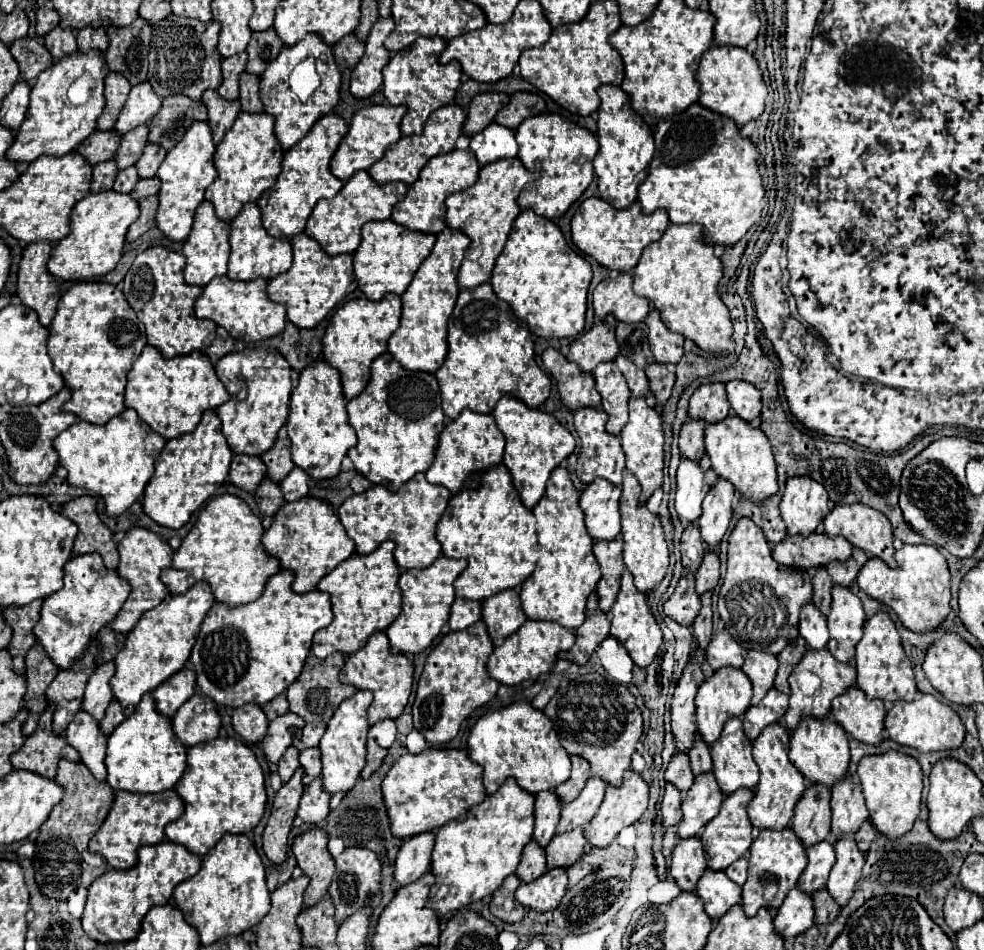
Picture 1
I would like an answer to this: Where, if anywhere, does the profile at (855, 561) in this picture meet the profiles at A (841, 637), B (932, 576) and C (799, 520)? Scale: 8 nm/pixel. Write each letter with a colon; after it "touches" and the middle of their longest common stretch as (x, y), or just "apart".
A: touches (841, 584)
B: touches (861, 567)
C: apart

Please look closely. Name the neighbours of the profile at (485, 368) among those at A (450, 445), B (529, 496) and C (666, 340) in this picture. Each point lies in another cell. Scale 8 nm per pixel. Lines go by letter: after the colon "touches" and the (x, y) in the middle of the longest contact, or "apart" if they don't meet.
A: touches (471, 410)
B: touches (517, 398)
C: apart

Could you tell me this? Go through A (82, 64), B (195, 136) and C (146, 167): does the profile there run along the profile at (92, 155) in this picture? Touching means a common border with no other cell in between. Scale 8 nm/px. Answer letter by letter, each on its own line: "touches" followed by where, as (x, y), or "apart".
A: touches (84, 138)
B: apart
C: apart

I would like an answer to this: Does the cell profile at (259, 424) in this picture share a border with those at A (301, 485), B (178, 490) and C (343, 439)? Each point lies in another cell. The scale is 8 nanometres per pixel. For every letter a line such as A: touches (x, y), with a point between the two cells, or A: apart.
A: apart
B: touches (222, 434)
C: touches (288, 407)

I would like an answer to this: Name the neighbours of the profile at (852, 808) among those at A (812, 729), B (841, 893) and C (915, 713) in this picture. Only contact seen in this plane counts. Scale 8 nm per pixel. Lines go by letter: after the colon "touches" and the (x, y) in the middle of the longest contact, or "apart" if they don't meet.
A: touches (839, 779)
B: touches (843, 835)
C: apart

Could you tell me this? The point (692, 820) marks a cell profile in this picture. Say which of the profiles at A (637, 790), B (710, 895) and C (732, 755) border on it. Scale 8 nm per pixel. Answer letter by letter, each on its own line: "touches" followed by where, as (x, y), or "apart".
A: apart
B: apart
C: touches (717, 782)

